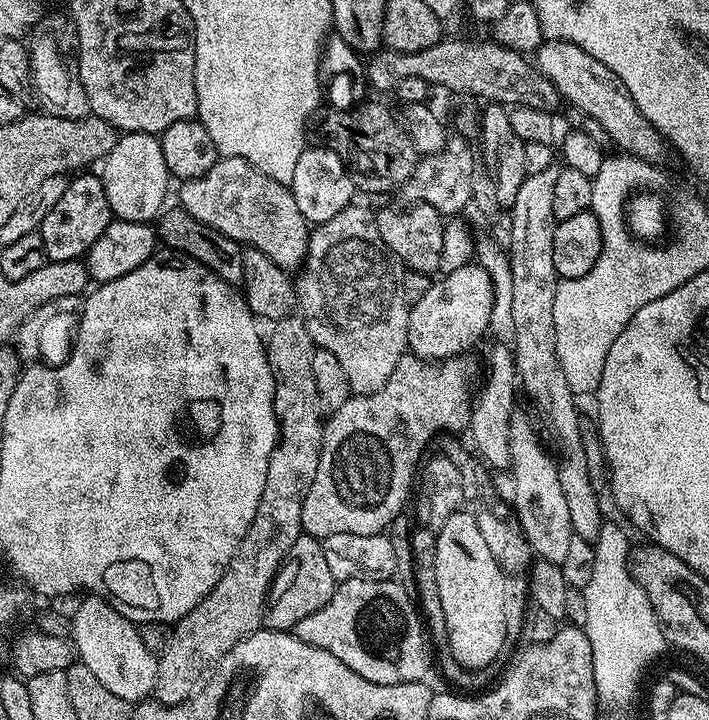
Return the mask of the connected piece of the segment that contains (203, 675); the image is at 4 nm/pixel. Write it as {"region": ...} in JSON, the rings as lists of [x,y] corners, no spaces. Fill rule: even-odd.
{"region":[[[245,247],[242,266],[244,267],[242,295],[248,302],[249,310],[257,321],[265,325],[272,324],[272,337],[269,335],[265,339],[264,349],[268,352],[270,370],[274,374],[274,410],[278,439],[276,449],[270,454],[270,462],[266,470],[266,486],[262,490],[262,502],[258,502],[258,514],[254,514],[254,522],[250,522],[250,530],[246,538],[242,538],[234,558],[230,558],[230,566],[226,566],[226,574],[222,574],[218,586],[214,586],[214,590],[210,590],[210,594],[206,594],[206,598],[202,598],[202,602],[198,602],[198,606],[190,610],[190,614],[186,614],[171,625],[170,646],[166,646],[166,650],[156,661],[154,696],[161,704],[184,704],[192,699],[204,687],[208,677],[219,669],[222,658],[226,658],[226,654],[230,654],[230,650],[234,650],[234,646],[238,646],[242,638],[261,631],[264,623],[264,605],[268,603],[268,589],[272,587],[272,579],[276,577],[276,571],[287,558],[290,546],[294,546],[296,539],[302,535],[302,502],[306,502],[310,482],[314,482],[314,474],[318,474],[318,462],[324,441],[324,424],[322,416],[320,420],[322,409],[318,398],[318,386],[314,386],[314,354],[317,347],[306,330],[304,317],[300,315],[296,303],[296,289],[289,273],[279,268],[266,254],[262,254],[262,250]]]}

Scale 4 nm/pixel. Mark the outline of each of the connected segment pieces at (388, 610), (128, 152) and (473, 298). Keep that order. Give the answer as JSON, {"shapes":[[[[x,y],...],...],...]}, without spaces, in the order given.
{"shapes":[[[[350,578],[339,581],[330,602],[326,602],[322,610],[314,610],[314,614],[302,618],[302,622],[298,622],[295,626],[294,635],[310,646],[318,646],[318,650],[326,650],[334,654],[334,658],[346,662],[346,666],[350,666],[354,674],[362,674],[366,682],[375,684],[421,683],[428,672],[428,662],[430,666],[430,644],[426,639],[422,617],[409,589],[407,592],[402,585],[396,583],[395,579]]],[[[125,132],[119,137],[110,150],[110,154],[102,161],[104,169],[98,172],[102,186],[106,190],[106,202],[110,202],[110,210],[117,220],[129,220],[136,223],[149,223],[165,211],[164,199],[168,196],[168,180],[170,173],[166,166],[166,158],[162,158],[162,146],[159,139],[151,132]]],[[[476,262],[433,281],[421,301],[409,307],[407,340],[409,351],[420,359],[439,362],[461,355],[489,331],[493,290],[488,272]]]]}

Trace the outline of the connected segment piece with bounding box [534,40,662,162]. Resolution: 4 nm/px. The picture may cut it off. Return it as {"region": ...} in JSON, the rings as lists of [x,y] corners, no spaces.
{"region":[[[548,40],[535,49],[534,64],[540,73],[554,84],[561,101],[585,111],[596,118],[606,130],[611,143],[620,148],[621,153],[637,156],[639,160],[659,161],[660,132],[638,110],[638,106],[628,97],[626,86],[602,62],[595,60],[586,50],[569,40]]]}

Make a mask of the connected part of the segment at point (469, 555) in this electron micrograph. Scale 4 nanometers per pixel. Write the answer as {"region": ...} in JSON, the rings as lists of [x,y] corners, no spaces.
{"region":[[[459,510],[446,518],[444,531],[438,534],[434,545],[438,598],[442,598],[442,614],[446,614],[450,654],[454,654],[463,668],[491,669],[500,651],[506,648],[502,595],[505,575],[490,555],[478,531],[475,515],[466,511]]]}

